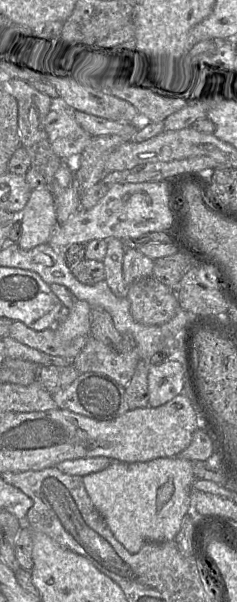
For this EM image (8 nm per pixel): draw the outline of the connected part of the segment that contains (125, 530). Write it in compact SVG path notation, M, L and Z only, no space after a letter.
M178 457L146 462L113 460L105 469L82 477L85 490L98 512L128 552L137 553L147 542L174 540L184 516L191 512L190 490L194 463Z

